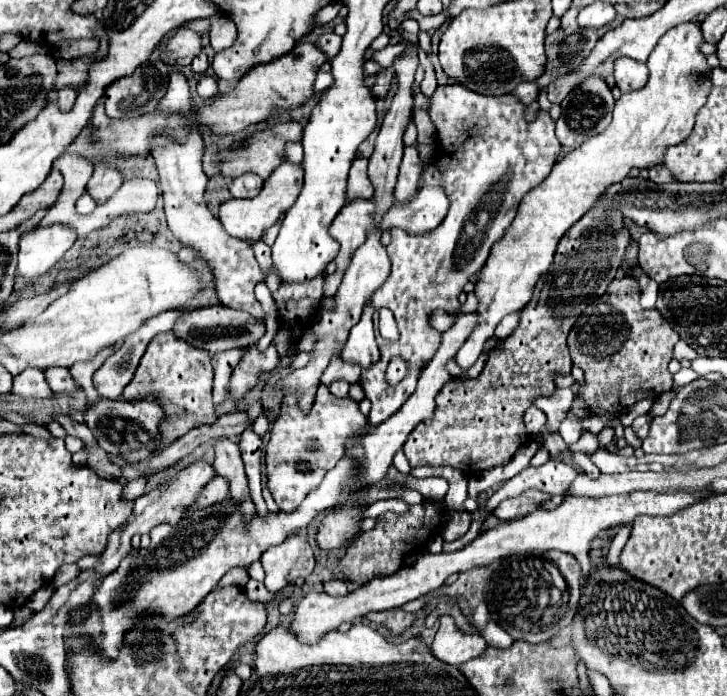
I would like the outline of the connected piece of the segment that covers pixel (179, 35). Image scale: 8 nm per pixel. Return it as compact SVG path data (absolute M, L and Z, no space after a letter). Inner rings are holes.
M181 27L173 35L173 39L161 49L161 59L163 59L163 63L167 63L167 61L179 61L179 65L185 67L201 51L203 51L201 35L197 31L193 31L193 29Z

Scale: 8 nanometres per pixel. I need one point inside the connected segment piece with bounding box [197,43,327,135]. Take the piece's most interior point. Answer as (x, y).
(287, 82)

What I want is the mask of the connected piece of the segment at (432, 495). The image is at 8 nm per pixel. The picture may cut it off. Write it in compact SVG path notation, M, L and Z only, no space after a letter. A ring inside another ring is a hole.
M393 465L389 467L385 479L389 483L397 483L397 485L403 485L403 487L409 487L409 489L417 489L425 499L431 499L431 501L443 501L445 493L449 491L449 483L445 479L441 479L441 477L415 479L415 477L399 473Z

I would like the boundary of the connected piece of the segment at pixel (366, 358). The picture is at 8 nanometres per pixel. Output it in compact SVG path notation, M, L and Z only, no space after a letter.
M371 305L365 307L361 321L351 329L349 339L343 347L341 359L353 365L359 365L363 371L379 361L379 349L375 343L373 321L371 321Z

